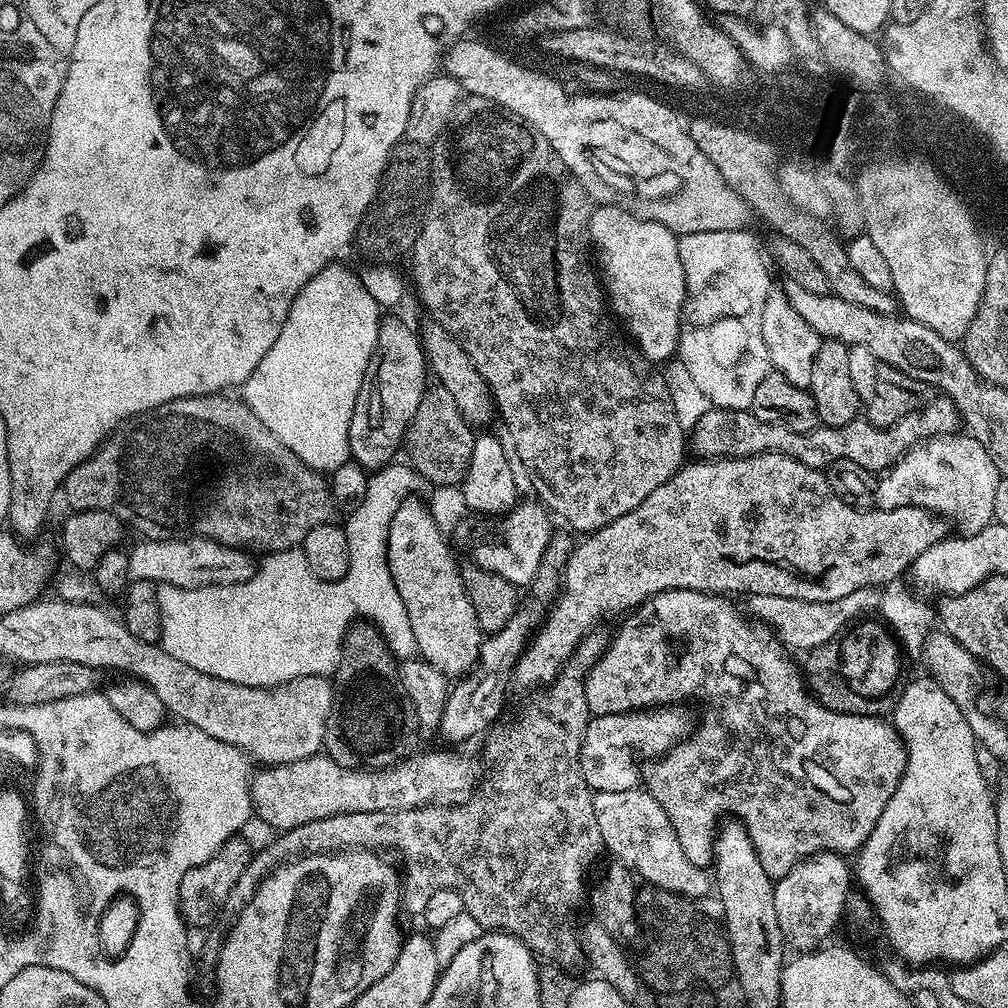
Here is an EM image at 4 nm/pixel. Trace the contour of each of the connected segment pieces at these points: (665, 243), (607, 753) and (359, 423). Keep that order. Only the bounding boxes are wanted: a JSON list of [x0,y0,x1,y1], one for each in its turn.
[[588,204,688,362],[580,706,694,793],[350,319,430,470]]

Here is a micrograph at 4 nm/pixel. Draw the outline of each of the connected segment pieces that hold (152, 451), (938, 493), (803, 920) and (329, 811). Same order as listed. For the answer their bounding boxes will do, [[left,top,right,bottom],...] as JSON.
[[62,395,334,554],[875,436,1002,533],[774,852,854,953],[250,751,482,830]]

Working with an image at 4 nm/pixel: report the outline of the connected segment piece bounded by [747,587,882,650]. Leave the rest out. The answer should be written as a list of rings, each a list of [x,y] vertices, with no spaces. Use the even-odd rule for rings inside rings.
[[[879,587],[854,590],[854,594],[846,594],[846,598],[834,598],[834,602],[806,602],[798,598],[782,598],[781,596],[749,595],[748,608],[757,616],[761,625],[773,628],[775,639],[792,648],[811,650],[830,642],[849,627],[863,612],[879,609],[882,592]]]

